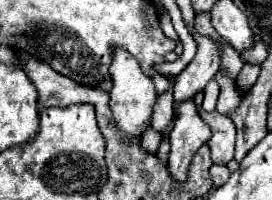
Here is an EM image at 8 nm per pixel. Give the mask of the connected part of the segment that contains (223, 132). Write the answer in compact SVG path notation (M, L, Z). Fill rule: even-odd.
M214 113L214 115L202 115L202 119L212 129L212 139L208 141L212 161L218 165L226 165L228 161L234 159L234 139L236 139L236 129L232 127L230 117Z

